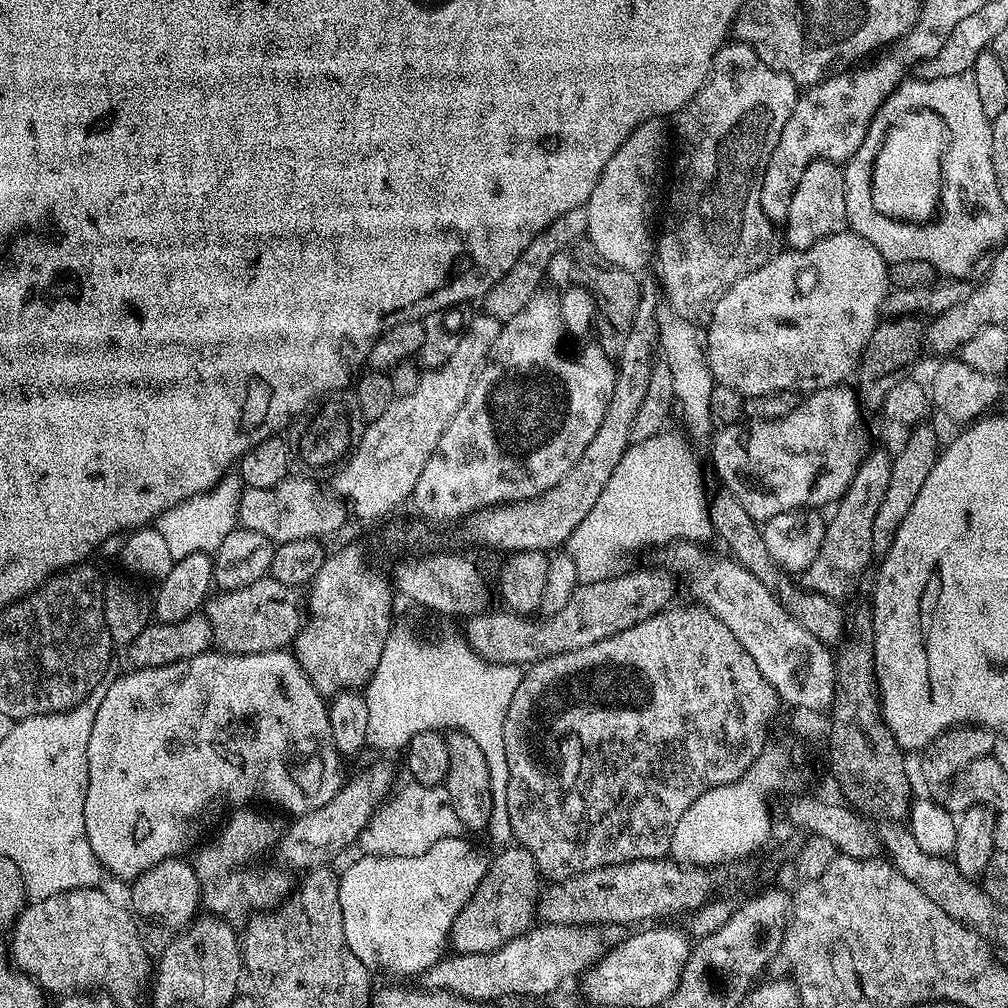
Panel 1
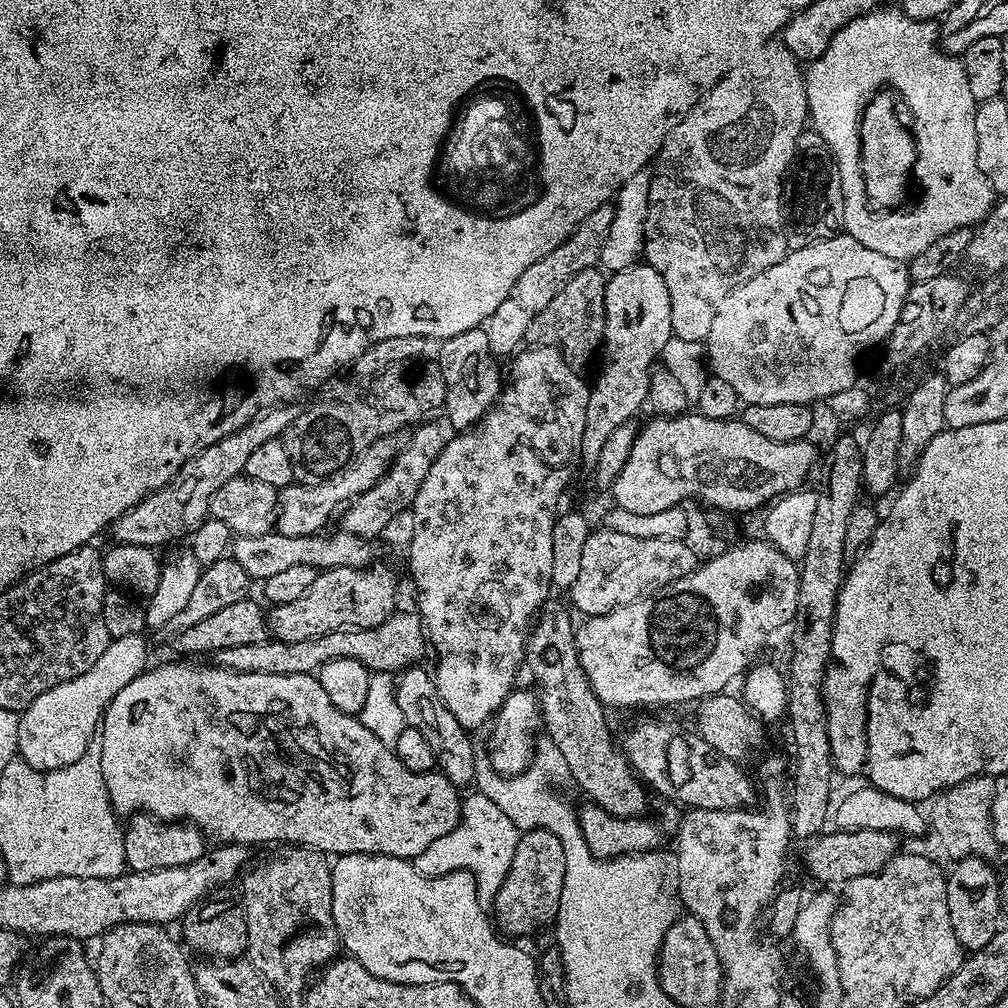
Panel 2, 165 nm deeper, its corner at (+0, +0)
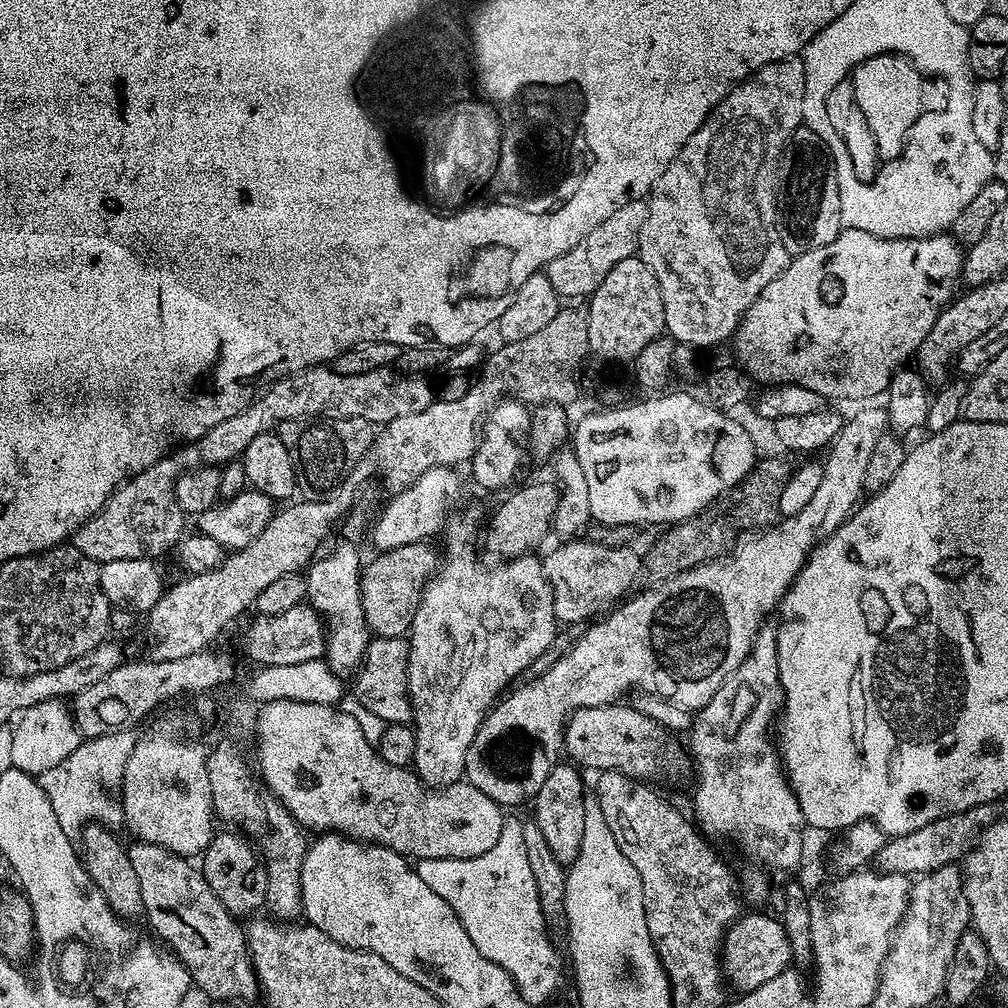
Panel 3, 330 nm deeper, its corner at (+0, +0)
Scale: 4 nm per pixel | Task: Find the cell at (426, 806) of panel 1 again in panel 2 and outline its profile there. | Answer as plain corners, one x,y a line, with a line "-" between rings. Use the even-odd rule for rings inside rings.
475,790
463,797
460,806
460,823
442,838
430,842
422,854
411,857
410,863
423,876
445,876
451,872
469,872
476,878
476,893
481,904
488,906
495,901
502,882
508,877
510,862
518,850
520,829
502,814
502,809
490,798

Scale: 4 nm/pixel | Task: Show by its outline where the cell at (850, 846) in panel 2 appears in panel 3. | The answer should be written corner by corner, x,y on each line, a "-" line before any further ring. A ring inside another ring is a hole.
995,803
979,804
965,812
955,812
934,822
926,822
926,826
910,830
910,834
885,839
876,849
875,871
898,872
912,878
917,874
933,872
947,864
963,861
981,833
998,819
996,807

